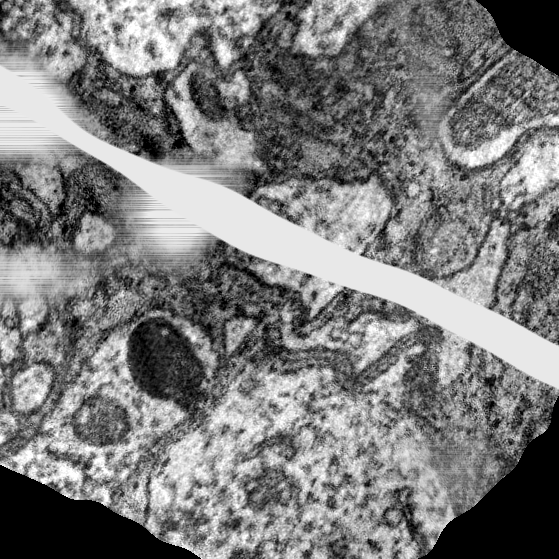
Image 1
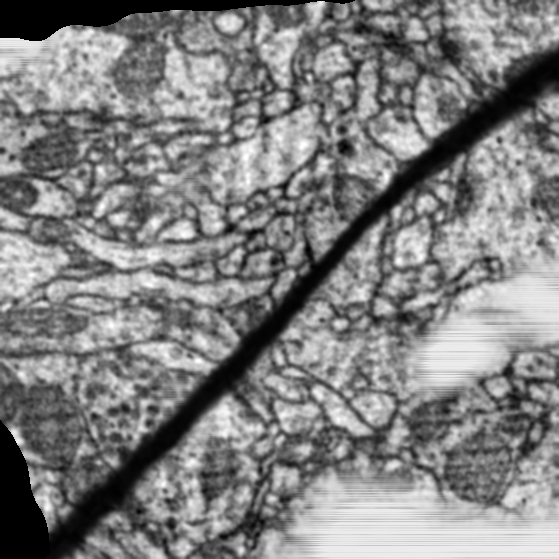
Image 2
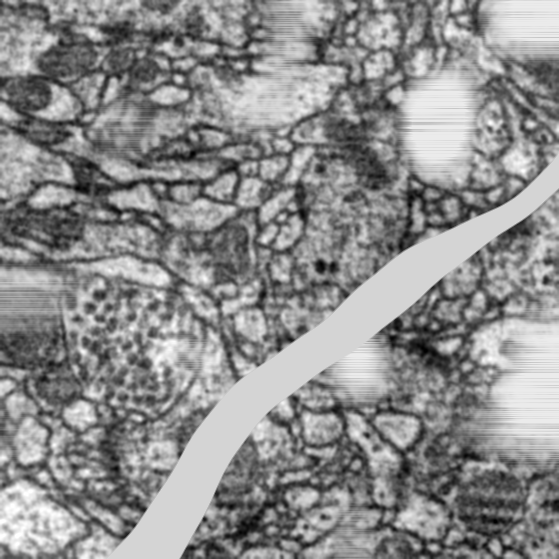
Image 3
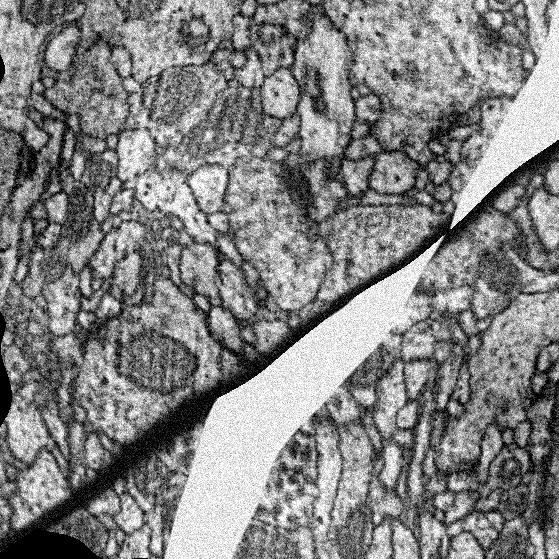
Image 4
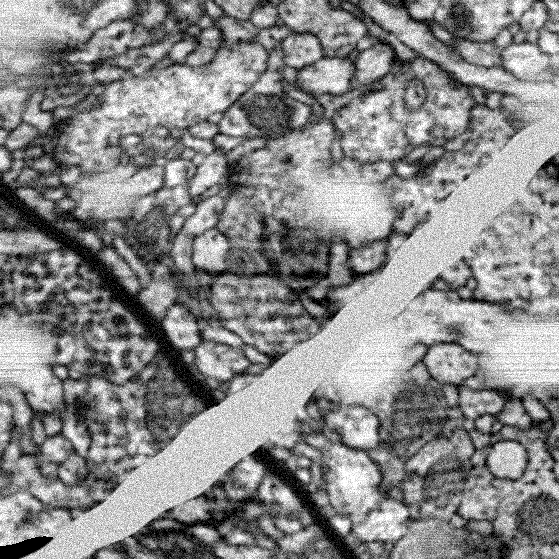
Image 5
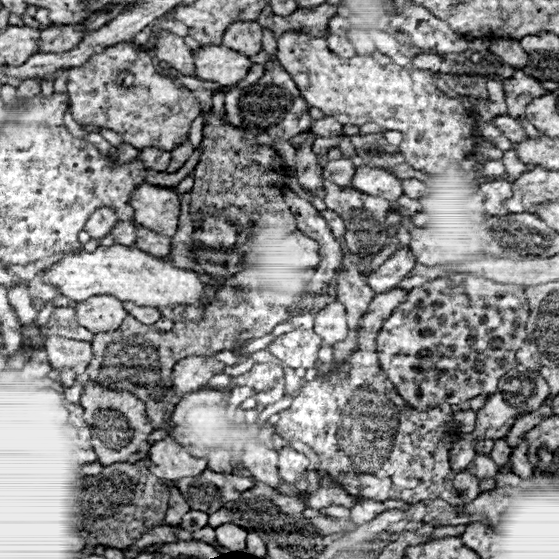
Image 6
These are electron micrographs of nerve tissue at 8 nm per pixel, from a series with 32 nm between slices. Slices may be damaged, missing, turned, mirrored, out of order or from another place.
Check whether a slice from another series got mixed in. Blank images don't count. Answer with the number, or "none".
1

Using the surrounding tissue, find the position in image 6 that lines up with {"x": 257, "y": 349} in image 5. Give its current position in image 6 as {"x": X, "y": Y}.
{"x": 261, "y": 335}

